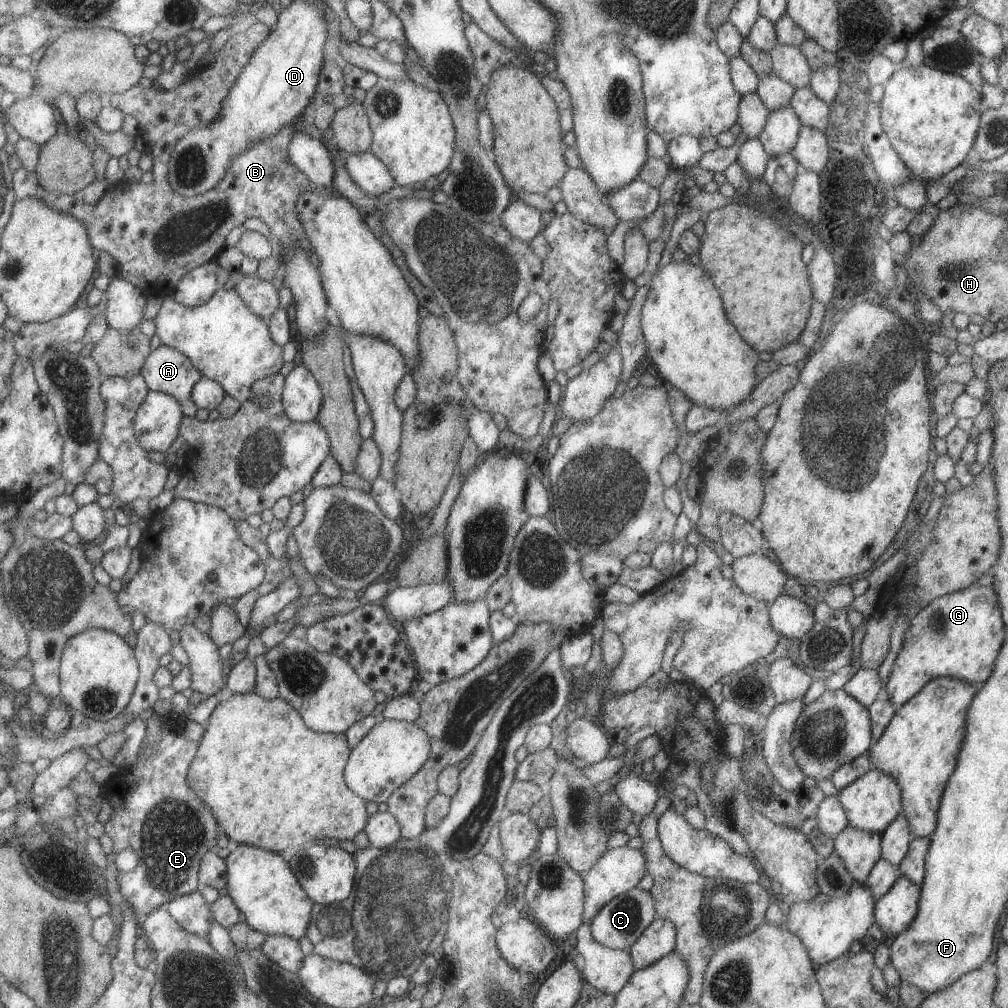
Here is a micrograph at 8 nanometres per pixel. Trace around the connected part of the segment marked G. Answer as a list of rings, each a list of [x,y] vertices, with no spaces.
[[[976,584],[935,598],[911,617],[882,695],[891,704],[901,706],[931,679],[943,677],[957,678],[980,687],[991,675],[1001,644],[1001,610],[991,585],[983,587]]]

